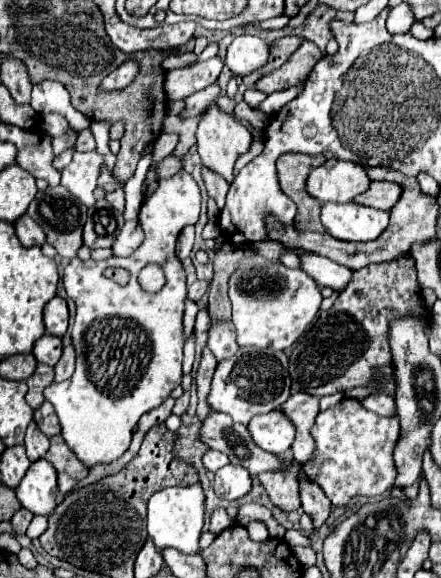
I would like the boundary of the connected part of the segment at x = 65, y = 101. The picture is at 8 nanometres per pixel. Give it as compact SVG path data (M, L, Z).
M45 80L45 82L39 82L35 88L33 88L33 94L31 94L31 106L37 110L37 112L55 112L55 114L61 114L69 120L69 124L79 132L83 128L89 128L91 120L87 120L85 116L81 116L81 112L77 112L73 106L71 106L71 96L67 92L67 88L63 84L57 84L57 82L51 82L51 80Z

